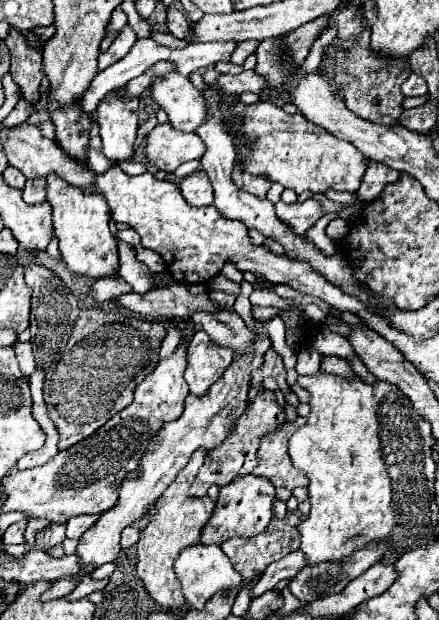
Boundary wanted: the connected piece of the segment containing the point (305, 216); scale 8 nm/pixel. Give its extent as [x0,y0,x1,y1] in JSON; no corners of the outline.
[277,198,323,234]

